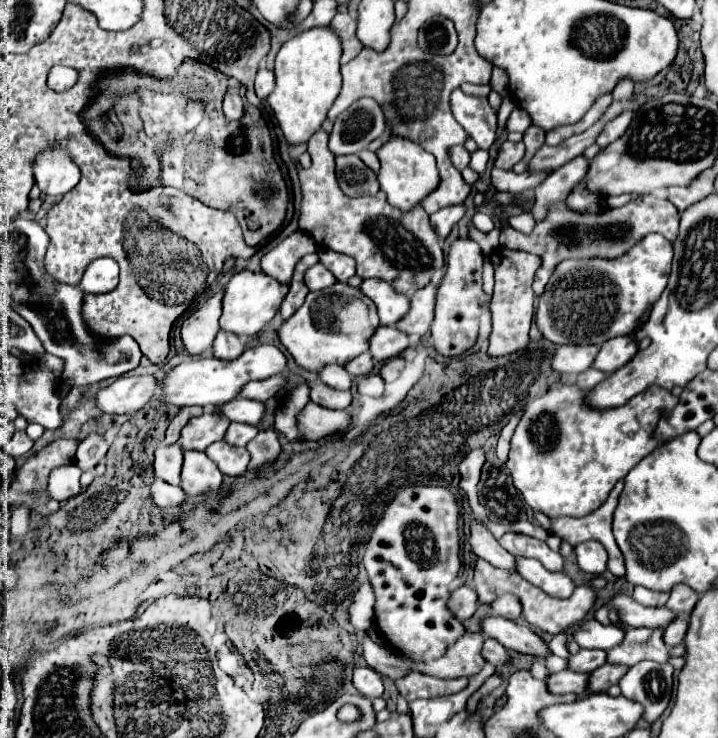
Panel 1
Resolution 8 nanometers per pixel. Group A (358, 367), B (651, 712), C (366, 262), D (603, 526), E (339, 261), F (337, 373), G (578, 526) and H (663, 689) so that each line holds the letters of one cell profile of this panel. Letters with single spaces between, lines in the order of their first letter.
A
B H
C
D G
E
F

